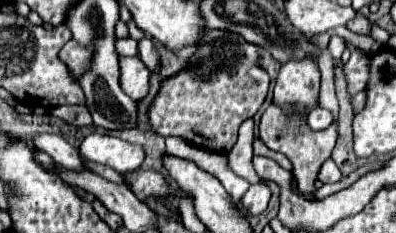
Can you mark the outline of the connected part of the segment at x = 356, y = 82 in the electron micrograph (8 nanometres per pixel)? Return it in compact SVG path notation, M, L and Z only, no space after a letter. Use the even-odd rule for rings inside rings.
M346 43L351 52L350 60L344 64L344 72L348 78L348 90L350 94L358 94L368 86L370 78L370 66L368 66L368 56L350 43Z

